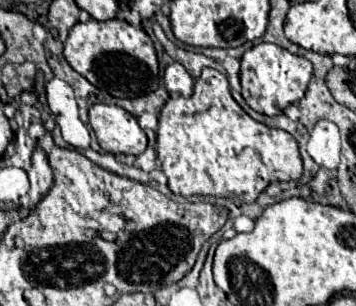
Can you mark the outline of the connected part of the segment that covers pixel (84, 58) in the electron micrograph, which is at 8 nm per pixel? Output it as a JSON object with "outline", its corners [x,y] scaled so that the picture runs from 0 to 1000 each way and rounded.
{"outline":[[[256,59],[239,78],[216,72],[194,98],[183,137],[183,190],[211,235],[323,320],[407,314],[447,281],[447,216],[424,124],[402,92],[379,92],[334,59],[295,72]]]}

